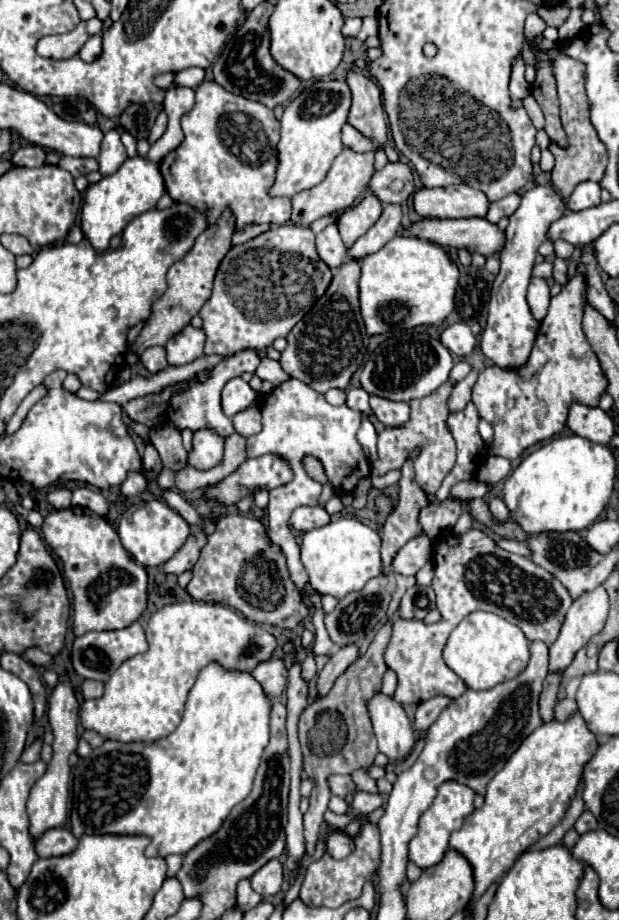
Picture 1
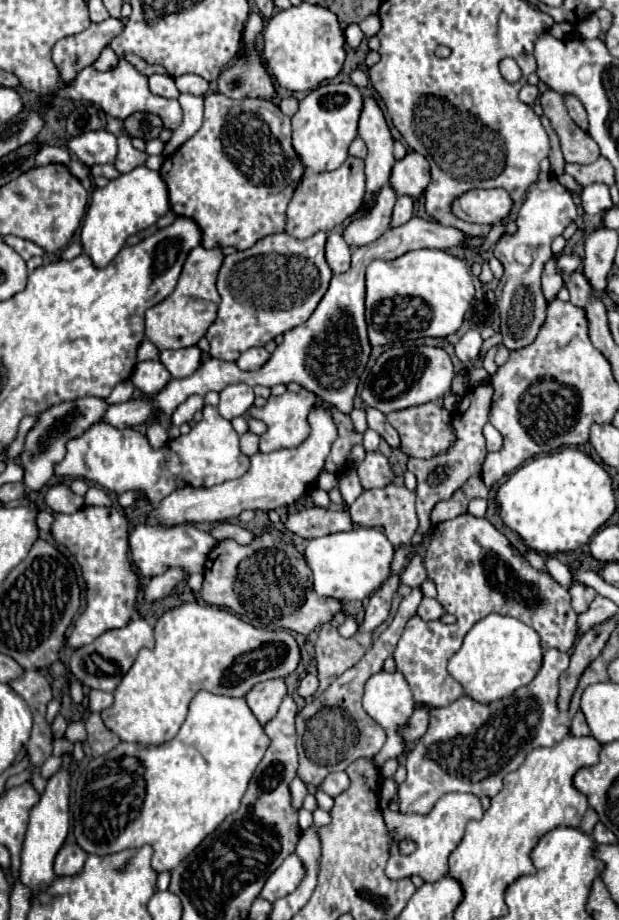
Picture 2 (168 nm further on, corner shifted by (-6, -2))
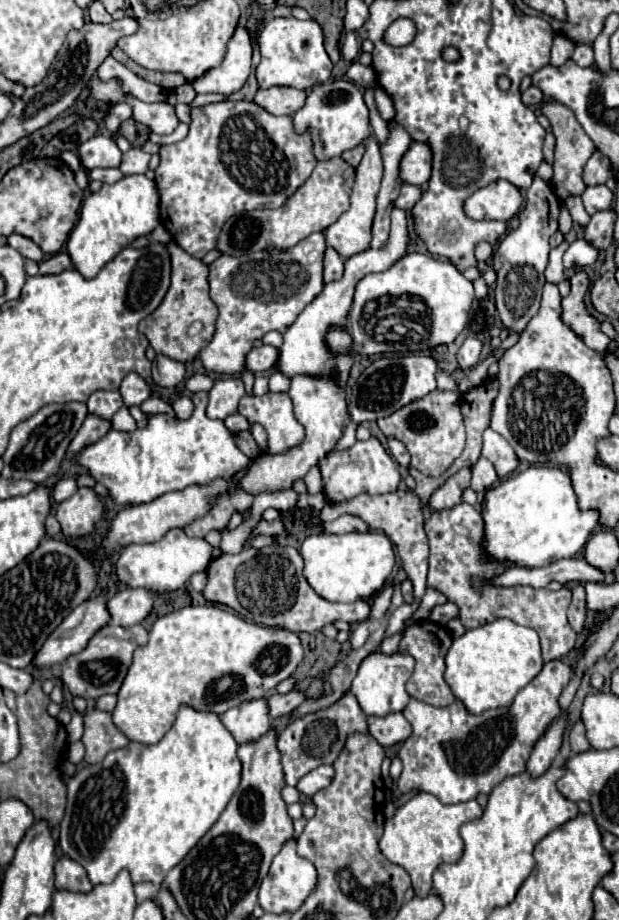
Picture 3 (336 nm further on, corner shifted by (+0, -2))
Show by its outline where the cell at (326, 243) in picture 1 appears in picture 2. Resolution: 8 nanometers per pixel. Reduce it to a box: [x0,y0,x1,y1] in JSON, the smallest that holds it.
[326,230,352,274]

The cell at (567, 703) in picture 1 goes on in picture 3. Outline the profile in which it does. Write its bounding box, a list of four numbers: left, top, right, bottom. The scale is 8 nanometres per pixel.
[570,720,590,754]

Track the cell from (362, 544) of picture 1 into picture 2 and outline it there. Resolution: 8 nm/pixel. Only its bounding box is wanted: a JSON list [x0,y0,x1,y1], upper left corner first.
[306,526,394,600]

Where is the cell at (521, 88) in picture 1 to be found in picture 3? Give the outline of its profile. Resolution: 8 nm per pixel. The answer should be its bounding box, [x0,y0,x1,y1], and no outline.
[522,86,544,106]

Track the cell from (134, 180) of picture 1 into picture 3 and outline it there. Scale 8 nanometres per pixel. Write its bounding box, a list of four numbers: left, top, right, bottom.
[66,176,158,278]

